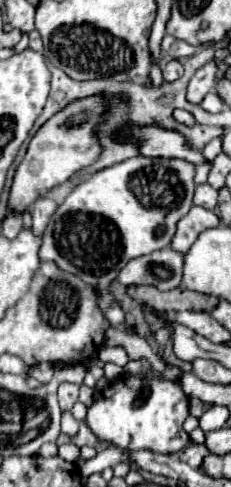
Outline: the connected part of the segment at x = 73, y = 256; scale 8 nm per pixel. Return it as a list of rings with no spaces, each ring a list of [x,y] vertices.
[[[136,156],[96,172],[92,178],[80,182],[52,214],[42,236],[42,246],[38,252],[40,260],[56,262],[60,270],[80,276],[96,290],[108,288],[118,272],[128,264],[128,260],[170,246],[170,240],[176,232],[176,222],[192,208],[192,196],[196,188],[194,172],[196,166],[180,158],[168,160],[144,156]]]

